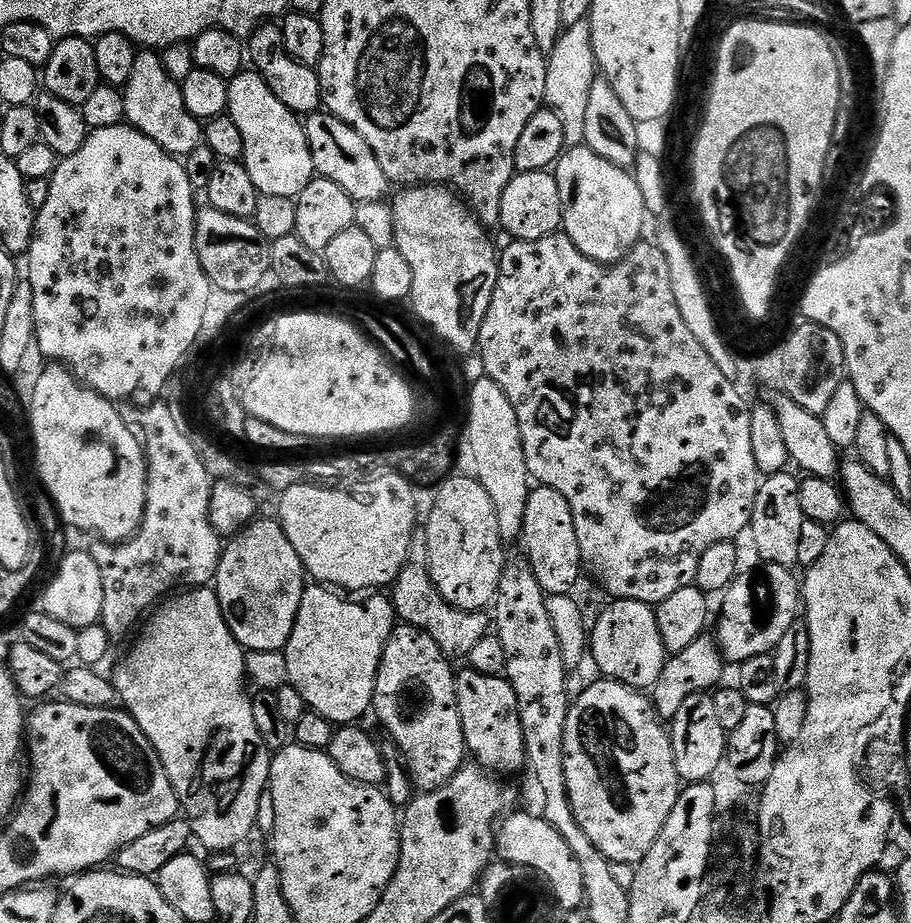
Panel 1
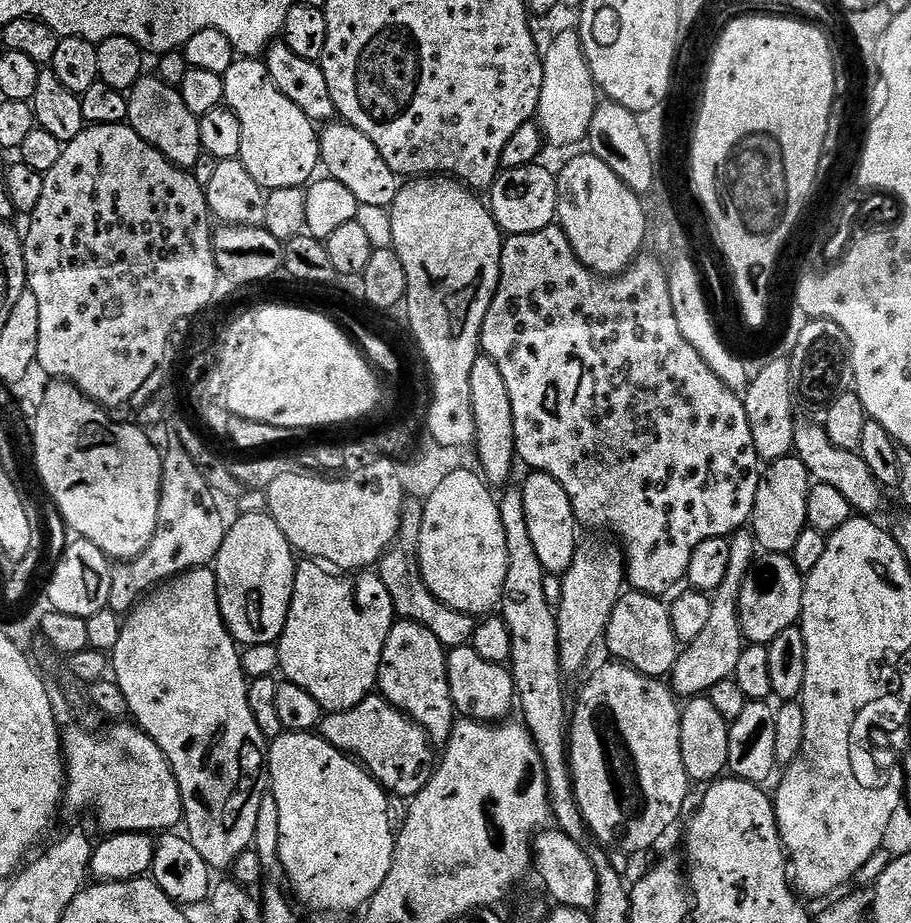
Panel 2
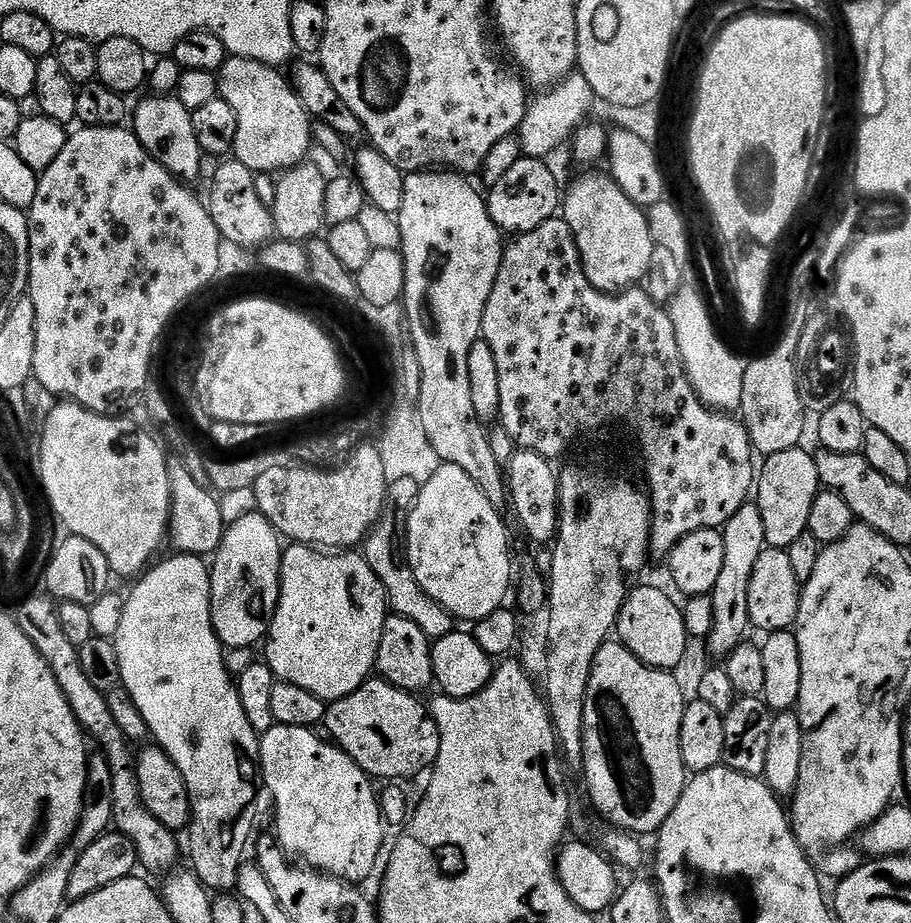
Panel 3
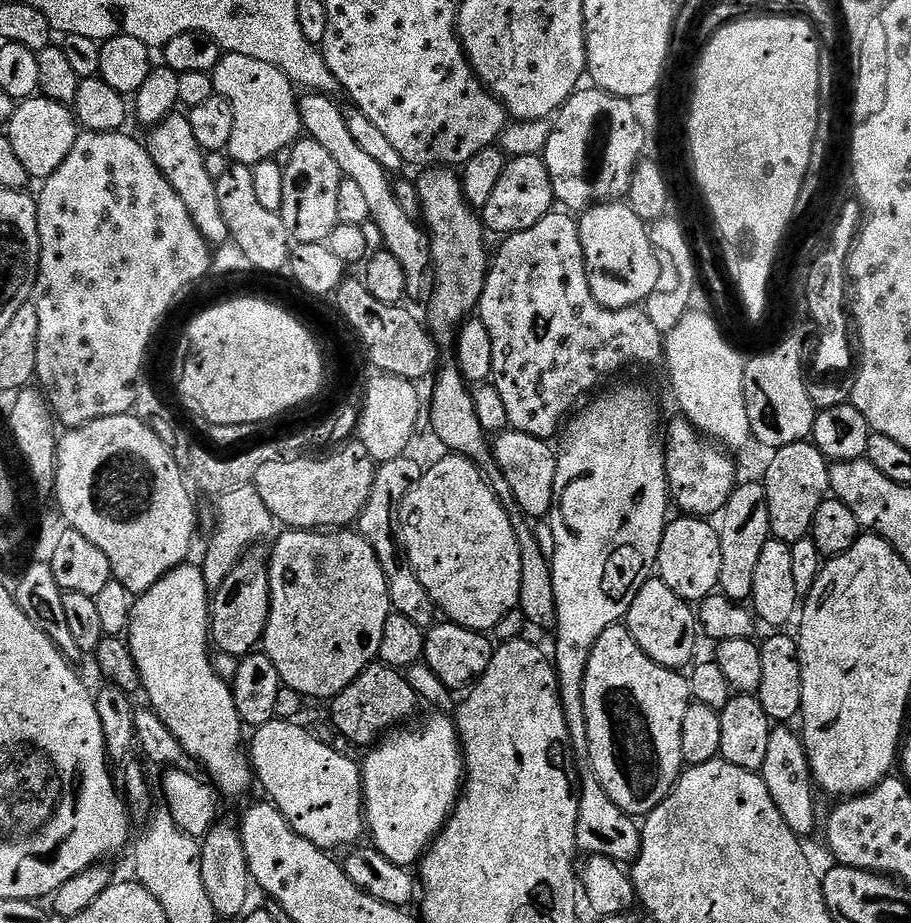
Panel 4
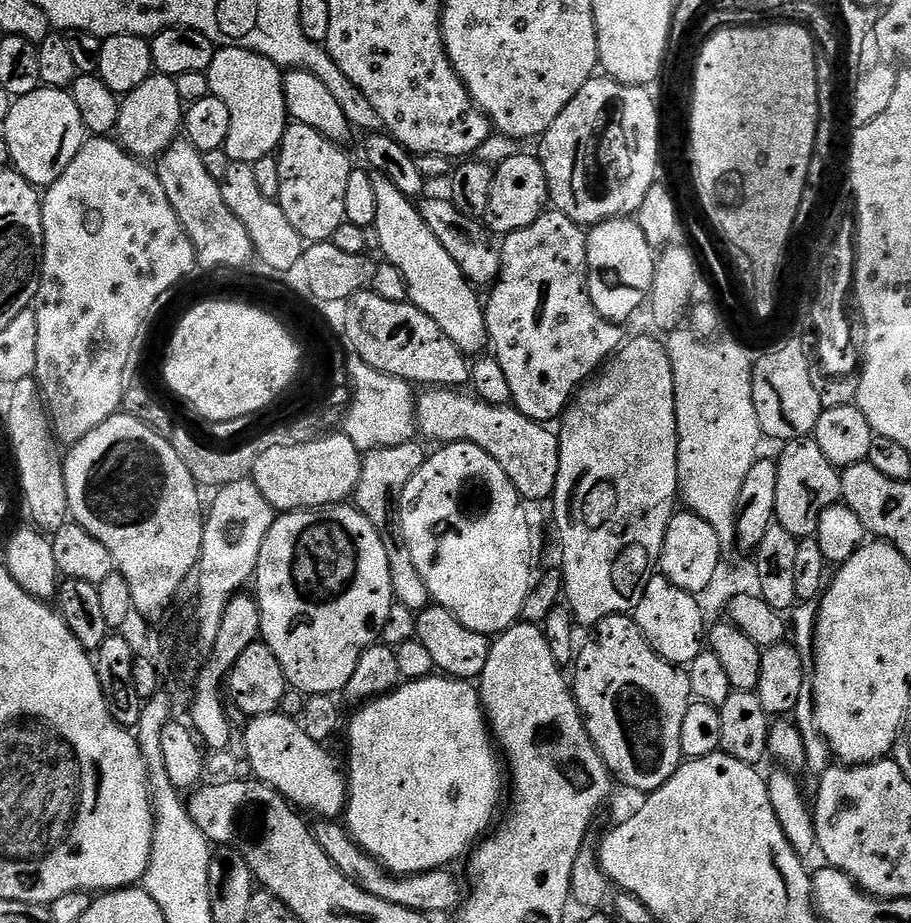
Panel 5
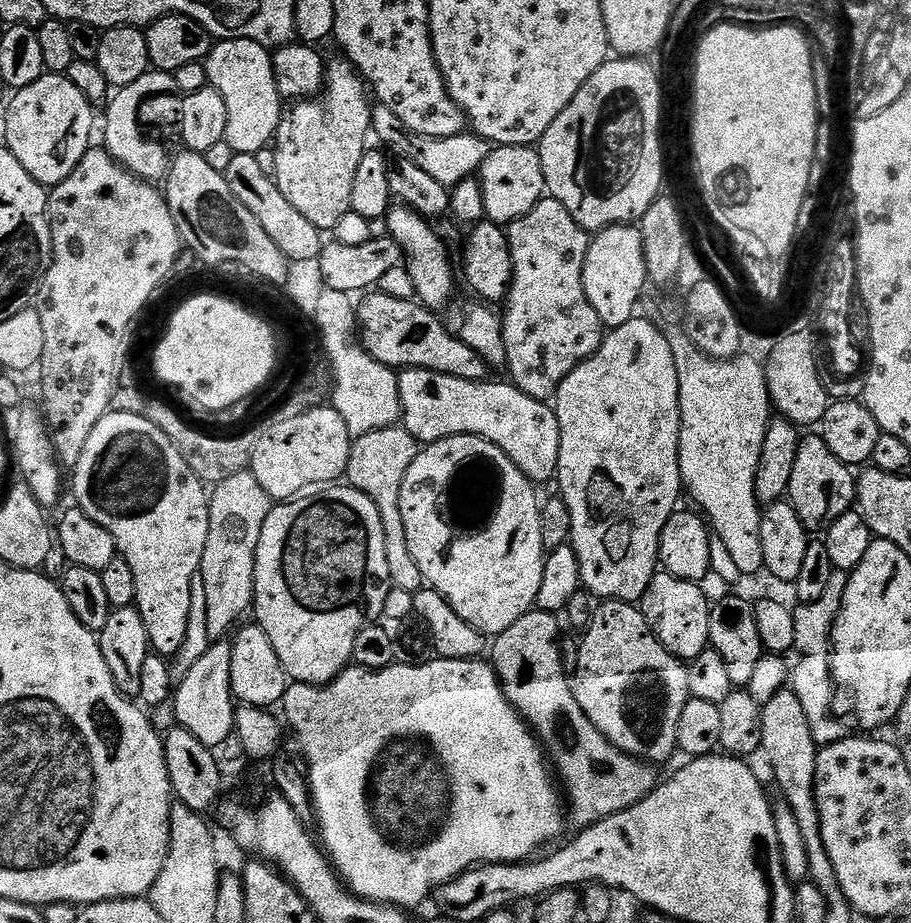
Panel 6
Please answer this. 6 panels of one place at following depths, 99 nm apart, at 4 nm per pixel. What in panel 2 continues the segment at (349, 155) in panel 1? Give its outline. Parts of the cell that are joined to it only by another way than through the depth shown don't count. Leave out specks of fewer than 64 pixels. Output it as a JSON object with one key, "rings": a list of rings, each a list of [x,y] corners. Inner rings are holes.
{"rings":[[[329,122],[319,129],[320,137],[320,162],[325,172],[331,179],[342,182],[358,198],[358,202],[366,206],[378,206],[391,209],[394,198],[398,194],[401,181],[394,170],[386,166],[382,154],[362,134],[362,130],[355,128],[347,122]]]}

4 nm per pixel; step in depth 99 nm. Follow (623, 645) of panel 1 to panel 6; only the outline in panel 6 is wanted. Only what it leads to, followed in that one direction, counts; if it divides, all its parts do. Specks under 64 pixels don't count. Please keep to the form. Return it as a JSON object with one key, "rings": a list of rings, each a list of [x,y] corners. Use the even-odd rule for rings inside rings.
{"rings":[[[657,571],[650,586],[646,586],[646,594],[639,600],[638,607],[658,642],[662,642],[662,646],[671,656],[691,662],[698,658],[698,654],[709,651],[712,610],[697,581],[674,578],[669,572]]]}

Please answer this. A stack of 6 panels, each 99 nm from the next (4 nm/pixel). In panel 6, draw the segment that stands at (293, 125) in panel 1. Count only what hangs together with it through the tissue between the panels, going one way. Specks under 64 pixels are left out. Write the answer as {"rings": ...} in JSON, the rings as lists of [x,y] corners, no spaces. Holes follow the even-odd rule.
{"rings":[[[216,40],[203,65],[209,85],[216,88],[218,94],[222,94],[222,102],[226,102],[224,142],[235,153],[251,156],[263,153],[263,148],[267,149],[275,141],[282,115],[278,82],[274,82],[272,52],[249,40]]]}

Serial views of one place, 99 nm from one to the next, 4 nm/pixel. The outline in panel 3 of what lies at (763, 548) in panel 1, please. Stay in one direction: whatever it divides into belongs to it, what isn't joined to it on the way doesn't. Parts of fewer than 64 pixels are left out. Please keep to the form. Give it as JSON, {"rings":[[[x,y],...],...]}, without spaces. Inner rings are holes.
{"rings":[[[797,446],[767,457],[763,463],[754,484],[754,503],[762,514],[765,545],[786,550],[808,530],[814,498],[822,491],[816,458],[804,446]]]}

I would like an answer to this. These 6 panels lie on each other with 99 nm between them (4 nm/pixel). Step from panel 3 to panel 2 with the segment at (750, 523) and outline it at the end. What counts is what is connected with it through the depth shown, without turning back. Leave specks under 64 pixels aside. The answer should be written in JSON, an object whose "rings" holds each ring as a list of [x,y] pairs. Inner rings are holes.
{"rings":[[[748,530],[735,533],[729,539],[729,544],[730,566],[726,566],[726,578],[722,578],[722,586],[718,586],[716,591],[711,593],[710,619],[706,621],[702,634],[694,638],[694,642],[683,645],[670,673],[670,687],[680,698],[705,695],[717,682],[733,679],[738,670],[738,658],[742,658],[742,650],[746,646],[744,635],[740,630],[738,598],[742,582],[750,570],[752,561],[758,555],[758,545]]]}

